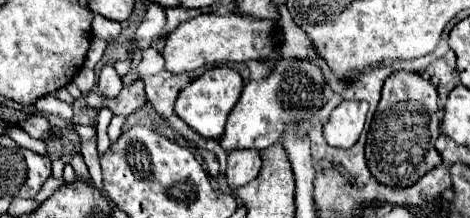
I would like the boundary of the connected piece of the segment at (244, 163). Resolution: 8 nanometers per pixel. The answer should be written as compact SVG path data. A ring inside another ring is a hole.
M232 150L228 154L226 180L230 186L246 186L260 172L260 150Z

